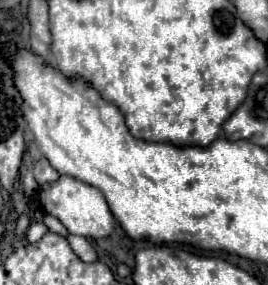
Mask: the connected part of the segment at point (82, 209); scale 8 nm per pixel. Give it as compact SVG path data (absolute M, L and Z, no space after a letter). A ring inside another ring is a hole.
M63 174L63 176L59 176L59 180L51 182L51 186L39 186L37 200L39 200L37 204L43 208L43 212L59 218L61 224L71 234L79 234L85 238L105 238L113 232L115 220L113 220L113 214L105 202L103 194L97 188L87 186L85 182L79 182L77 178Z

